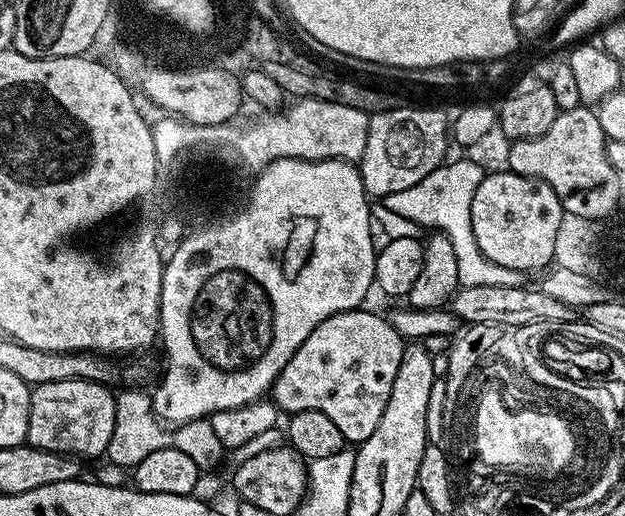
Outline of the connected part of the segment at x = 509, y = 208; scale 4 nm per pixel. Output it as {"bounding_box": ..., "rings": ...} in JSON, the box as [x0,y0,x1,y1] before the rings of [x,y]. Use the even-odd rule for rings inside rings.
{"bounding_box":[472,169,564,272],"rings":[[[501,169],[501,174],[485,173],[484,179],[474,192],[472,220],[477,248],[494,264],[530,272],[540,270],[551,263],[555,256],[555,240],[558,238],[558,226],[564,214],[564,205],[558,200],[554,188],[542,180],[530,176],[514,174],[511,170]]]}

